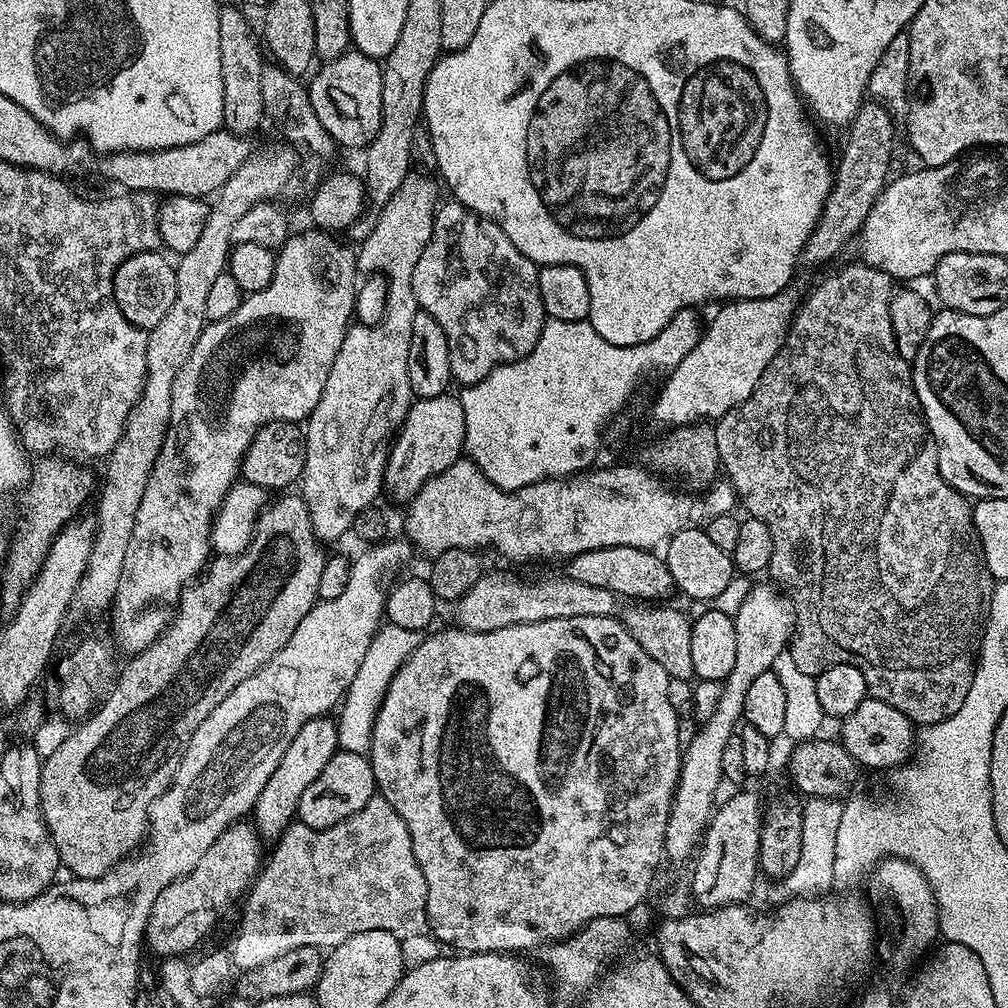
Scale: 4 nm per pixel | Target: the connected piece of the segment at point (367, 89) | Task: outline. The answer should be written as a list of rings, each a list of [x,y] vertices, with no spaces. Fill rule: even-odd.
[[[349,50],[336,60],[329,60],[315,69],[316,77],[307,81],[308,101],[318,114],[318,122],[336,139],[341,149],[367,148],[378,134],[382,122],[382,64],[355,50]]]

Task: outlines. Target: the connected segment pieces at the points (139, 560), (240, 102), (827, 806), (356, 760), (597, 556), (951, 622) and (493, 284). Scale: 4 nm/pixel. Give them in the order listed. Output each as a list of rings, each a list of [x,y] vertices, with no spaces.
[[[311,230],[301,236],[289,235],[287,242],[279,249],[276,256],[276,273],[261,292],[249,292],[241,300],[238,310],[230,314],[230,318],[222,318],[205,323],[198,342],[194,342],[194,350],[190,350],[190,358],[182,362],[178,376],[174,378],[174,388],[170,394],[170,422],[164,431],[162,450],[150,470],[150,478],[146,482],[146,490],[142,494],[142,502],[138,502],[138,514],[134,518],[134,530],[130,534],[130,542],[126,545],[126,559],[122,562],[122,578],[118,582],[116,597],[110,607],[112,613],[112,636],[116,644],[127,654],[135,654],[146,650],[154,643],[172,623],[176,615],[176,606],[180,603],[180,595],[185,588],[199,577],[208,567],[213,555],[212,522],[220,504],[228,497],[232,485],[237,483],[242,472],[244,455],[254,438],[254,434],[262,427],[275,420],[291,420],[293,422],[307,421],[309,414],[318,406],[322,398],[322,389],[326,387],[326,378],[330,378],[330,366],[334,366],[334,358],[342,346],[342,338],[346,338],[350,325],[353,323],[352,311],[356,308],[356,252],[348,248],[336,248],[337,237],[323,230]]]
[[[225,3],[218,14],[218,58],[222,58],[223,127],[236,136],[251,137],[266,120],[262,102],[262,70],[266,58],[247,14],[232,4]]]
[[[815,796],[809,797],[803,805],[801,857],[794,870],[782,881],[771,883],[773,885],[767,890],[766,898],[772,906],[787,903],[791,899],[822,896],[833,889],[835,837],[842,822],[845,803],[835,797]]]
[[[337,750],[330,762],[326,762],[322,774],[318,774],[318,778],[314,778],[301,794],[296,816],[299,823],[311,828],[329,828],[350,818],[350,814],[358,814],[358,810],[362,810],[377,792],[371,759],[363,752]]]
[[[606,546],[602,550],[590,550],[572,557],[567,561],[566,574],[578,582],[587,582],[590,586],[602,586],[602,590],[610,590],[617,598],[629,596],[632,602],[664,602],[668,595],[676,592],[674,578],[670,578],[670,570],[666,566],[663,555],[647,548],[634,546]]]
[[[863,262],[855,263],[830,273],[803,299],[802,307],[793,317],[784,345],[770,366],[766,366],[762,378],[758,378],[754,394],[750,394],[746,402],[734,406],[734,410],[727,412],[722,419],[715,421],[718,458],[723,475],[736,491],[739,507],[744,507],[748,516],[758,518],[758,522],[763,522],[770,530],[774,555],[770,557],[767,575],[771,583],[792,601],[792,611],[796,614],[796,626],[790,641],[794,666],[798,666],[802,674],[815,677],[830,662],[858,666],[862,670],[862,678],[866,678],[871,699],[885,700],[894,706],[894,710],[902,710],[902,714],[906,714],[913,725],[927,726],[950,718],[950,714],[954,714],[954,710],[966,702],[966,690],[970,690],[970,682],[976,673],[994,581],[984,561],[980,535],[976,533],[972,521],[973,505],[969,497],[948,485],[938,470],[938,450],[914,390],[912,365],[902,358],[902,354],[898,354],[894,326],[890,326],[894,281],[881,268]]]
[[[455,198],[449,199],[449,201],[449,204],[441,203],[437,207],[430,242],[426,242],[426,250],[422,250],[422,255],[418,258],[418,266],[414,266],[412,289],[417,309],[430,314],[430,318],[434,318],[434,322],[438,322],[438,326],[442,326],[442,334],[446,334],[446,342],[450,346],[450,370],[453,381],[457,385],[467,386],[474,382],[482,382],[482,378],[486,378],[486,374],[490,374],[498,366],[522,360],[526,354],[530,354],[530,350],[534,350],[534,346],[542,334],[546,317],[542,306],[542,294],[538,290],[538,274],[540,273],[538,265],[530,258],[526,258],[526,254],[522,254],[522,250],[518,250],[518,246],[514,246],[514,242],[510,242],[510,238],[506,238],[506,234],[494,221],[487,220],[485,216],[480,216],[477,212],[472,212]]]

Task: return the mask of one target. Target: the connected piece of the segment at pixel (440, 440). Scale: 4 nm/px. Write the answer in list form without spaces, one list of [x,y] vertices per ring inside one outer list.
[[[455,395],[413,399],[404,423],[388,449],[383,491],[389,492],[396,500],[411,502],[430,478],[442,474],[442,470],[461,459],[465,438],[466,420],[462,418],[462,406]]]

